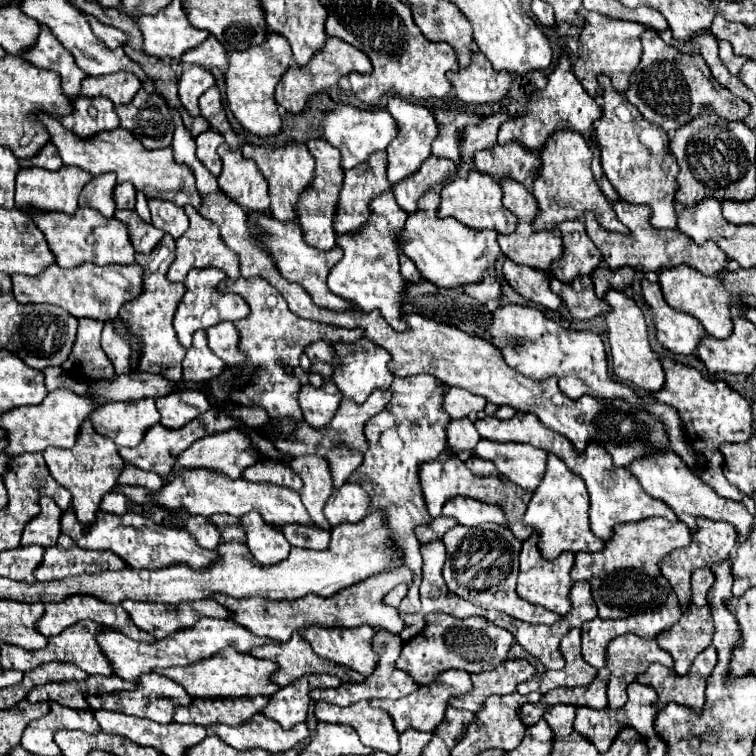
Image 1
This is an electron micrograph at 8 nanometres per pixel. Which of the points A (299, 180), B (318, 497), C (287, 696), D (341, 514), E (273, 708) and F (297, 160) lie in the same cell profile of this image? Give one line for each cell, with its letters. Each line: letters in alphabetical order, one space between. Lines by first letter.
A F
B
C E
D

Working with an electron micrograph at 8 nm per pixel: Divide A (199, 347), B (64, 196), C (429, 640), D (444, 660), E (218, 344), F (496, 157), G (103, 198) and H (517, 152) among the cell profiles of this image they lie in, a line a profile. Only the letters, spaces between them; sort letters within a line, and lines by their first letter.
A
B
C D
E
F H
G

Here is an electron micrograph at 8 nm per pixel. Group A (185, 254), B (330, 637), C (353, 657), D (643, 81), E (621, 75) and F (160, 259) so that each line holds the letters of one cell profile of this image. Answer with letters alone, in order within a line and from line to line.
A
B C
D
E
F

